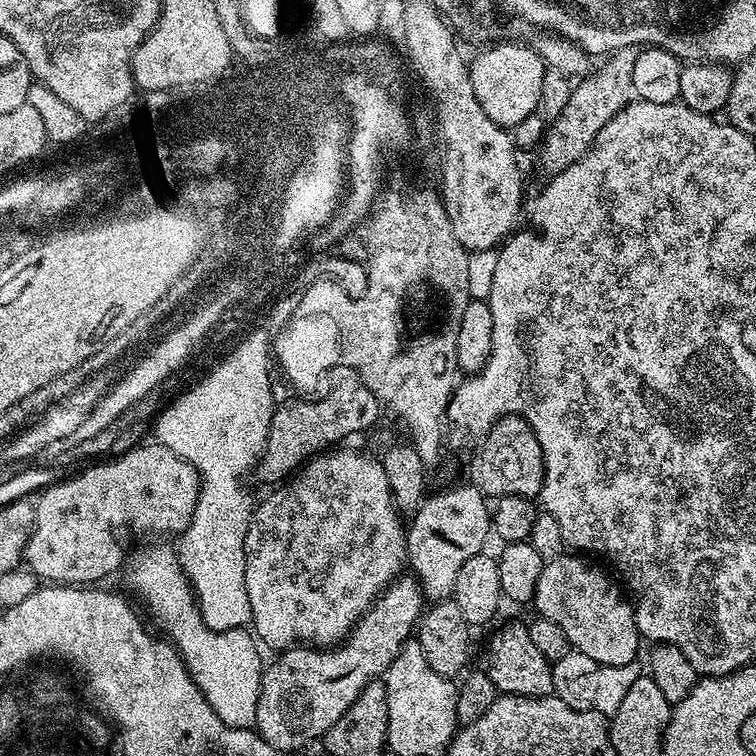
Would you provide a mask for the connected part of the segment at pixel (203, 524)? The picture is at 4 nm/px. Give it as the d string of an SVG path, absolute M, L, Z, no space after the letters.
M251 336L207 383L180 400L175 408L165 407L154 421L155 439L200 472L200 497L192 521L179 533L178 555L200 607L202 622L219 632L243 628L252 618L250 598L246 598L244 547L254 499L244 479L260 463L274 407L264 394L248 390L248 380L256 376L256 342L260 342L256 338Z

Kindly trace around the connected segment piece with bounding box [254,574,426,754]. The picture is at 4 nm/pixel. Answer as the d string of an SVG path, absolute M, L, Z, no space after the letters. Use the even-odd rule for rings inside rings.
M401 574L384 589L379 600L371 604L363 618L355 628L335 646L297 646L285 648L273 664L269 663L264 669L264 677L260 683L258 698L258 714L256 715L255 731L270 746L274 746L282 754L288 754L295 748L304 748L311 740L319 741L350 710L350 706L362 694L366 685L383 677L390 662L398 658L404 649L418 621L425 611L426 597L420 588L420 581L412 574Z

